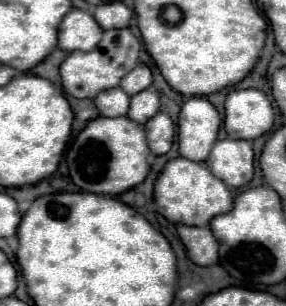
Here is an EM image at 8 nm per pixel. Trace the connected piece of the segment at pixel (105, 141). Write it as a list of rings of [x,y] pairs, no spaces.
[[[99,116],[91,120],[75,138],[71,148],[67,150],[67,164],[71,180],[81,190],[103,196],[119,196],[141,184],[149,174],[151,164],[143,126],[135,124],[127,116],[117,118]]]

